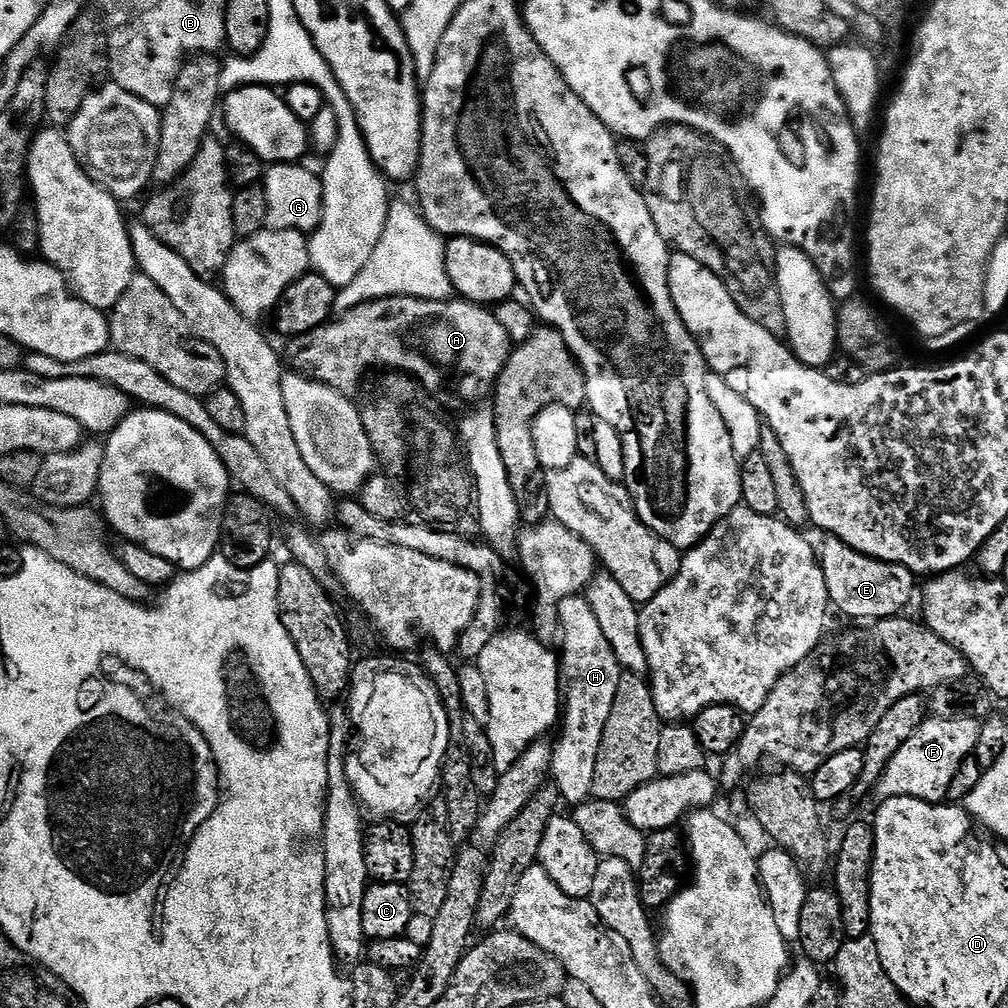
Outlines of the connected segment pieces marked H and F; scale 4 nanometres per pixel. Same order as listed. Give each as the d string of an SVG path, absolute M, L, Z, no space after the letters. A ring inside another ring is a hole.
M584 594L566 597L558 605L558 624L562 632L564 628L564 649L558 652L562 723L558 728L560 737L554 740L552 749L550 780L560 791L561 801L568 803L569 800L569 805L575 806L591 797L598 746L602 746L606 718L610 718L610 710L614 710L622 667Z
M952 714L947 718L936 718L940 720L925 719L921 728L916 730L886 766L876 783L875 795L878 794L880 800L888 800L891 796L909 796L919 800L943 801L964 759L975 753L981 721L974 717L972 714ZM966 730L971 732L968 744L964 744Z

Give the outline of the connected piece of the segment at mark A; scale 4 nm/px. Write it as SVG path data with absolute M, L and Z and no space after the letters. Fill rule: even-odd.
M416 296L363 303L289 344L295 371L347 396L354 395L364 370L384 368L380 370L400 371L424 382L432 380L438 389L456 394L464 402L493 393L512 349L505 328L483 305L456 298L428 300Z

